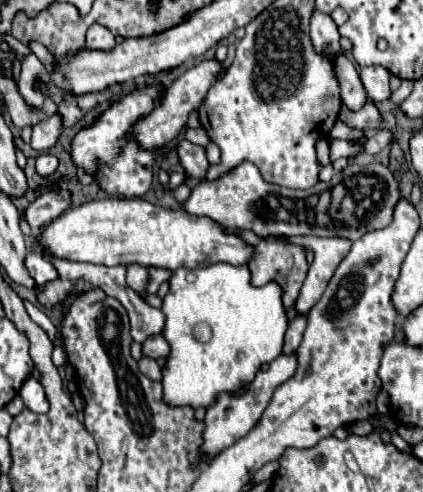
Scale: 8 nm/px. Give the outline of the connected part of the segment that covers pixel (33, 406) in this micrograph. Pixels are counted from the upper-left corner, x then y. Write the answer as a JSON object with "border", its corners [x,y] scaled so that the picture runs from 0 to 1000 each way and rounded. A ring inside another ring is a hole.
{"border":[[[69,766],[54,778],[45,803],[54,807],[59,827],[69,827],[73,835],[83,835],[83,839],[111,839],[116,819],[111,819],[111,807],[102,803],[102,787],[92,783],[92,774],[83,766]]]}

